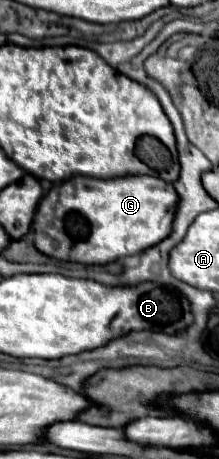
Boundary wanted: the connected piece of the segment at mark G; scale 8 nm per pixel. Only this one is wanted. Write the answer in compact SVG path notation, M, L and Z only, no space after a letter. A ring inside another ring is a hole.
M135 175L135 177L117 177L117 179L95 179L95 177L71 177L59 185L53 185L47 195L43 195L37 213L33 217L31 235L35 247L47 257L59 261L75 261L83 265L105 265L129 255L135 255L159 241L163 241L173 223L177 207L177 193L173 185L165 183L159 177Z

